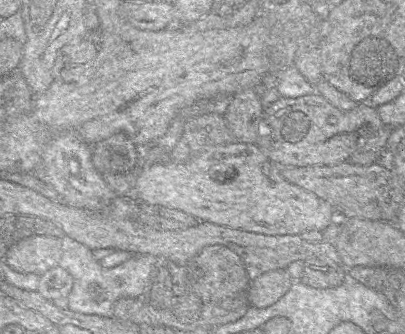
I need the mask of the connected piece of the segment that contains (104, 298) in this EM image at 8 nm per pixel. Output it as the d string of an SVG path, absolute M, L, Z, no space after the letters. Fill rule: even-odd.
M64 235L62 257L59 265L73 277L73 287L68 295L68 309L77 313L113 317L114 303L121 298L142 297L151 271L158 257L134 254L126 262L113 268L104 268L93 256L93 250Z

